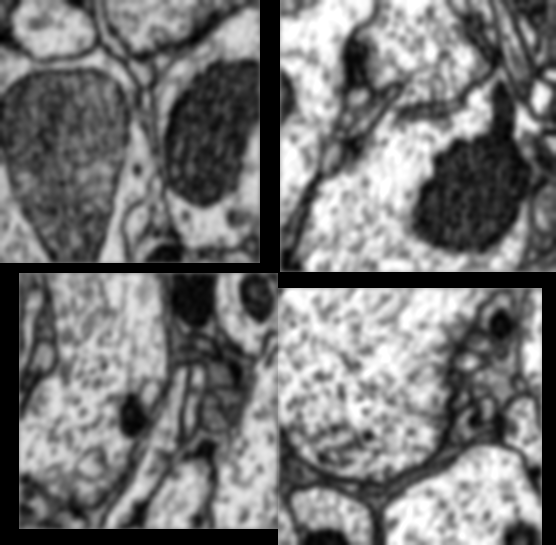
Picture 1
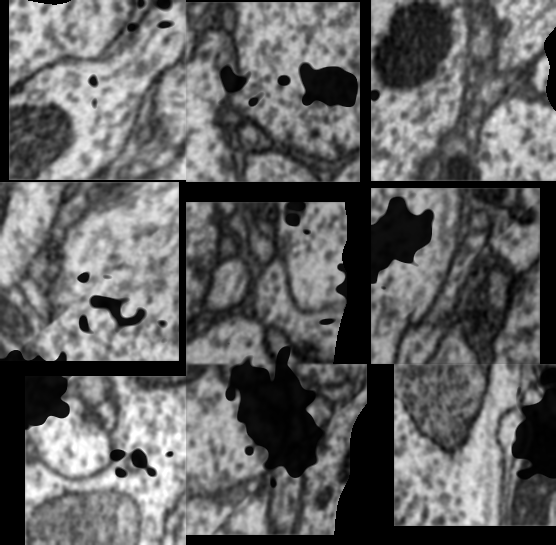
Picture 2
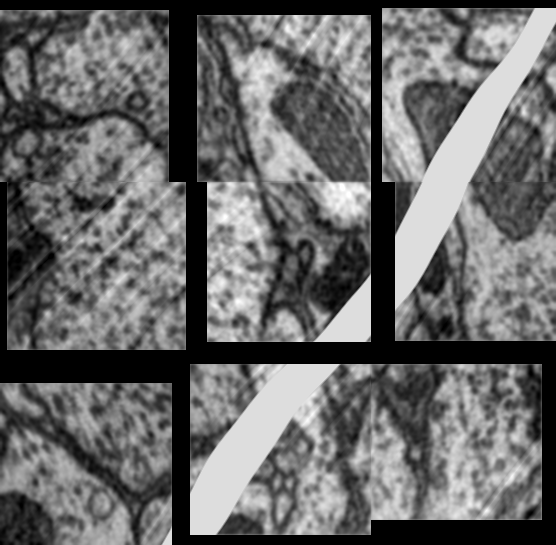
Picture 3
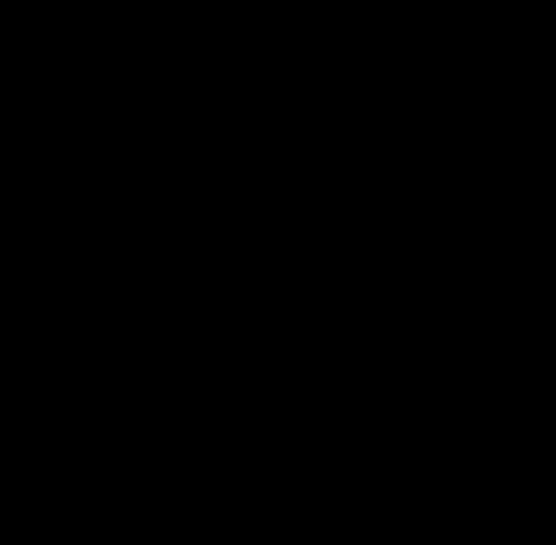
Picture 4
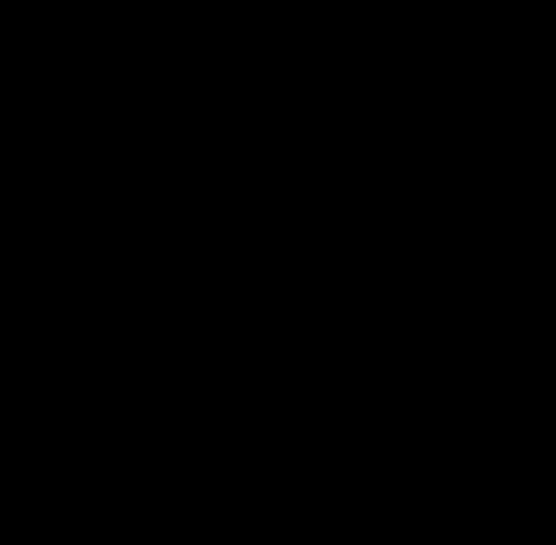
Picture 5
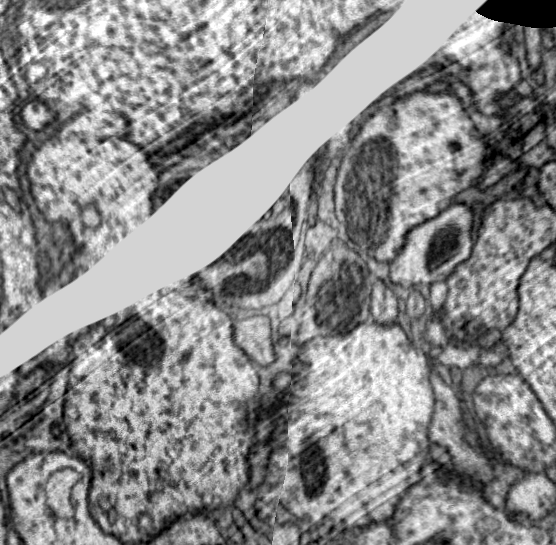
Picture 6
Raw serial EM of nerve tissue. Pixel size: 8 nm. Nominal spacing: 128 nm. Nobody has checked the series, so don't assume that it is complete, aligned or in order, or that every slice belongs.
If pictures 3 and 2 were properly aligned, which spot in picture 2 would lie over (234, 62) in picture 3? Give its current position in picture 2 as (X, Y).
(119, 89)

